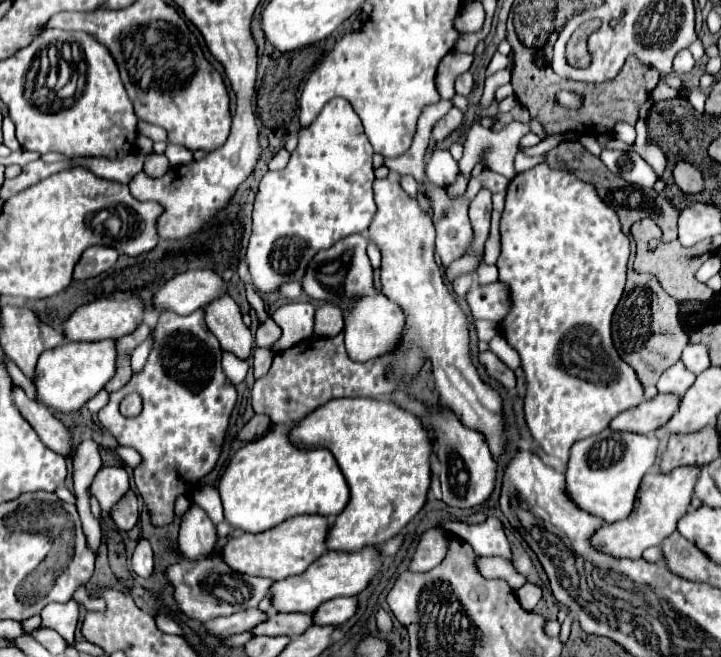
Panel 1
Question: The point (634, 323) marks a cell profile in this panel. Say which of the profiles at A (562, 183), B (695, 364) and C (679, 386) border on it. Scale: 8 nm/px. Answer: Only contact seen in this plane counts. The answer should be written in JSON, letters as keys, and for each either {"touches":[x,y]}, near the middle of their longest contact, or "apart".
{"A":{"touches":[616,349]},"B":{"touches":[681,351]},"C":{"touches":[664,371]}}

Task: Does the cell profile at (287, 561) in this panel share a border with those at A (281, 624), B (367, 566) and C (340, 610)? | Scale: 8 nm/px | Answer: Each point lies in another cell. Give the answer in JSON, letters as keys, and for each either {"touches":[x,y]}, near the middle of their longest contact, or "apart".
{"A":"apart","B":{"touches":[300,572]},"C":"apart"}

